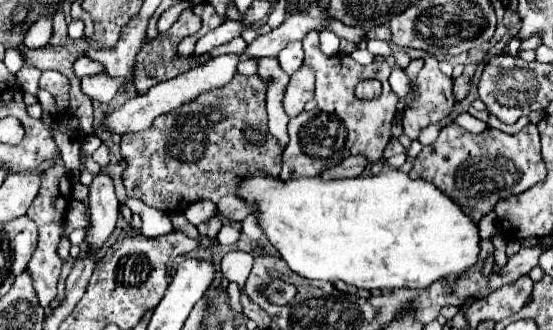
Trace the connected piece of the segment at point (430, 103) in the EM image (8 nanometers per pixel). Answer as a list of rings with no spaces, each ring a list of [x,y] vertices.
[[[434,56],[424,58],[424,68],[418,74],[418,100],[404,110],[404,134],[416,140],[420,130],[428,124],[446,122],[454,112],[456,100],[452,94],[452,80],[448,80]]]

